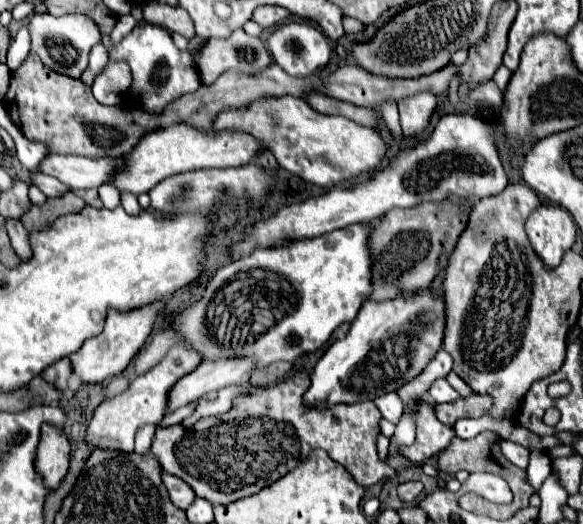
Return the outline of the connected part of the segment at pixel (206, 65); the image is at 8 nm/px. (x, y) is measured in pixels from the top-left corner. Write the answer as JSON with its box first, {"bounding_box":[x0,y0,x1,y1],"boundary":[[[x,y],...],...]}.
{"bounding_box":[195,28,273,84],"boundary":[[[237,28],[229,38],[209,38],[195,54],[195,70],[199,72],[201,84],[213,84],[219,74],[225,70],[241,70],[241,72],[261,72],[271,66],[273,58],[269,58],[269,50],[265,50],[265,42],[261,38],[249,36],[243,28]]]}

